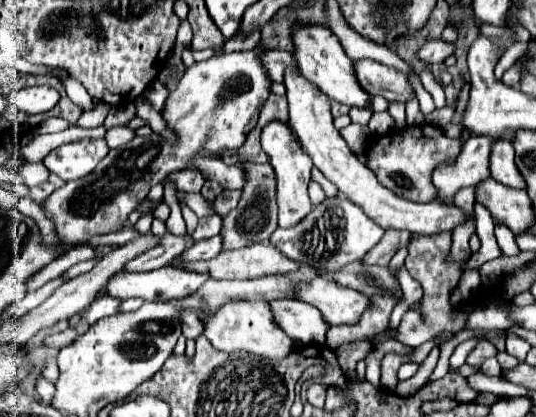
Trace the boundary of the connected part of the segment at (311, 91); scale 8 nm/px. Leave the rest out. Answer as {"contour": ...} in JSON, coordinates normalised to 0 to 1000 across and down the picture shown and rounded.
{"contour":[[[534,163],[530,173],[530,206],[534,206],[534,235],[537,235],[537,259],[541,259],[541,297],[552,326],[560,331],[563,355],[578,369],[586,398],[601,408],[601,417],[631,451],[634,465],[642,465],[649,480],[660,489],[672,489],[687,518],[709,537],[713,547],[743,547],[743,552],[765,552],[772,561],[791,561],[806,566],[817,556],[836,556],[847,552],[858,532],[866,532],[862,504],[854,504],[847,489],[821,489],[817,480],[806,484],[765,484],[746,470],[739,470],[731,456],[716,451],[701,422],[690,412],[683,393],[675,393],[649,355],[634,317],[627,312],[619,293],[619,269],[616,269],[616,240],[582,201],[575,187],[563,182],[560,168],[552,163]]]}

